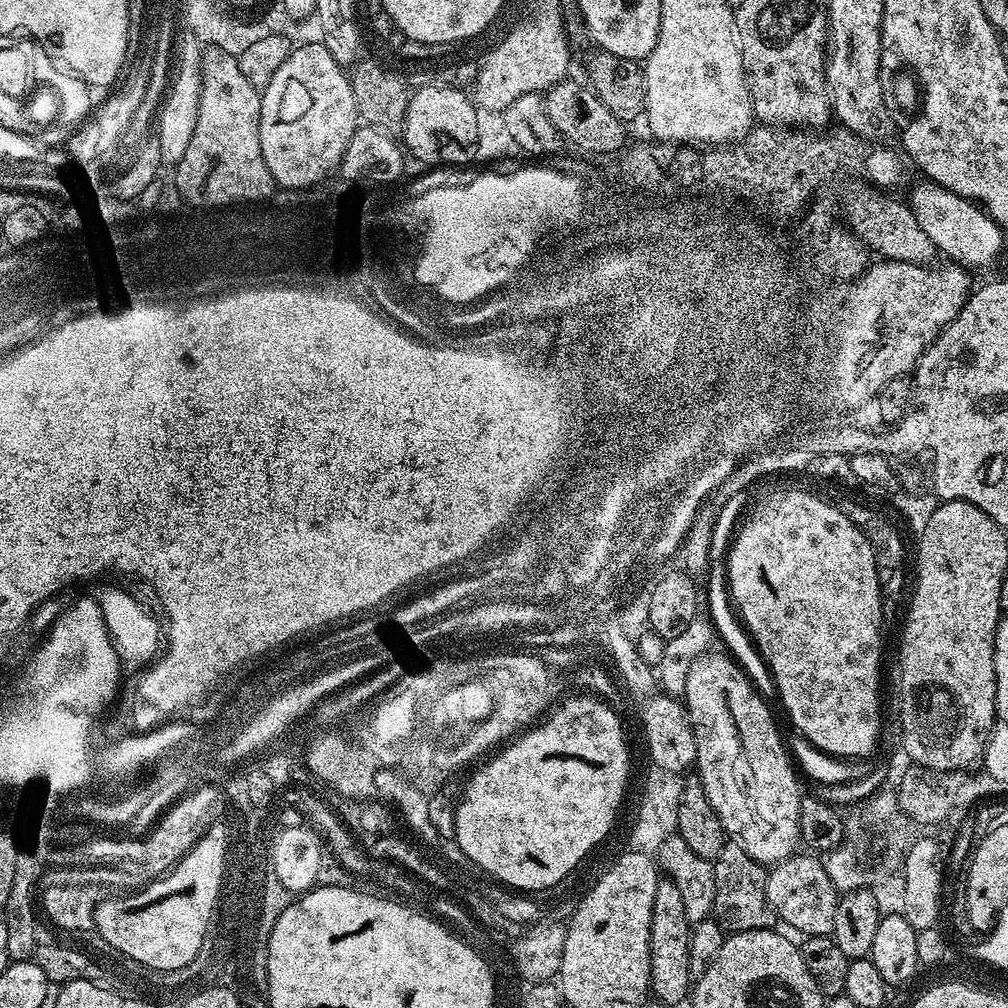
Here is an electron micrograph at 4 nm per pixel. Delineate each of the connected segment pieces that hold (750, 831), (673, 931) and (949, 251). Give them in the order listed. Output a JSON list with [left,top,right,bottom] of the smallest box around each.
[[682,651,802,866],[650,878,690,1006],[910,180,1006,270]]

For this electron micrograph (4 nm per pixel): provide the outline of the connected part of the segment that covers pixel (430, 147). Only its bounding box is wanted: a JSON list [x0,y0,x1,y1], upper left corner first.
[402,84,482,164]

